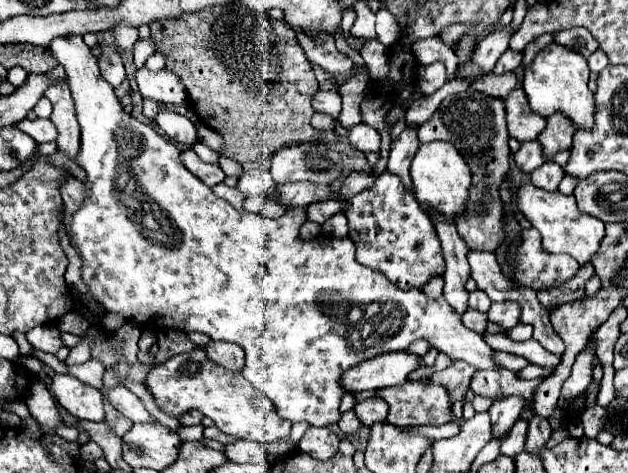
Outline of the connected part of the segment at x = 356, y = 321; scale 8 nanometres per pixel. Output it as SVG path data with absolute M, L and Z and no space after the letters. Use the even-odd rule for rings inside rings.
M60 37L60 39L52 41L50 51L58 59L58 63L66 69L66 75L68 75L66 81L70 85L70 91L72 91L72 97L76 103L78 123L80 123L80 153L78 153L76 161L88 175L84 181L84 201L80 203L78 211L70 219L70 239L72 239L72 243L78 249L80 259L82 259L82 281L86 283L92 299L98 305L102 305L106 313L116 313L116 315L124 317L126 321L140 325L140 327L180 329L184 333L198 331L198 333L208 335L212 341L238 343L246 351L246 365L242 369L242 375L274 403L276 413L282 419L288 419L290 423L304 421L304 423L314 425L314 427L330 427L330 425L338 423L340 399L346 393L346 389L342 387L340 381L348 369L352 369L358 363L372 359L376 355L398 351L398 349L408 349L410 343L414 343L416 339L422 339L422 337L428 339L430 345L434 345L440 353L446 353L452 359L462 359L476 369L502 369L494 361L494 349L484 341L484 337L480 333L472 333L470 329L464 329L458 313L454 313L452 307L444 299L432 301L422 291L420 291L420 297L414 297L412 293L404 293L396 285L392 285L392 281L388 281L388 277L384 277L380 271L372 271L372 269L360 265L356 261L356 255L354 255L356 247L352 245L350 237L344 237L344 239L316 237L316 239L302 241L300 239L300 227L306 223L306 211L304 211L306 207L290 207L290 209L286 209L286 213L282 217L268 219L268 217L262 217L260 213L248 213L244 209L238 211L228 201L216 197L214 191L206 183L202 183L196 175L192 175L182 165L180 149L172 141L166 141L166 137L156 133L154 127L140 123L138 119L134 119L132 115L128 115L124 111L124 107L120 105L120 101L114 93L114 87L108 85L108 81L104 81L100 75L98 57L82 41L82 37Z

